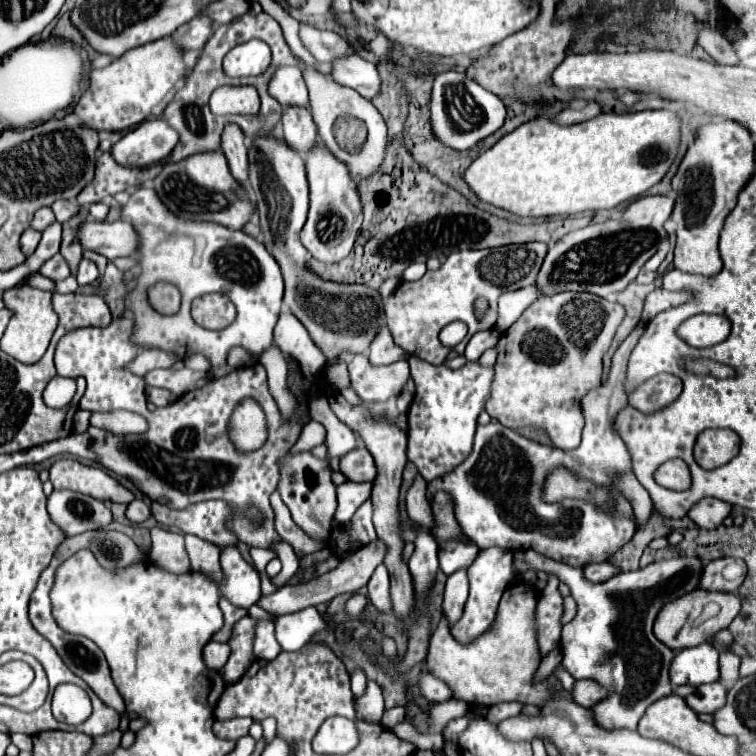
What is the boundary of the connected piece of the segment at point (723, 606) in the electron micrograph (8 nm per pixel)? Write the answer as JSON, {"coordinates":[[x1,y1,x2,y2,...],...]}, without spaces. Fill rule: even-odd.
{"coordinates":[[695,589,671,603,665,603,655,619,655,637,669,649,681,651,685,647,695,647,713,637,717,631,729,627,733,617,739,613,741,601,735,593,711,593]]}

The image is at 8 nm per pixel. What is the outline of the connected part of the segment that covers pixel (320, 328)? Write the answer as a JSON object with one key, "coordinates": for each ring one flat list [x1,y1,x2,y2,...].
{"coordinates":[[267,135,267,137,253,137,249,147,249,183,253,187,255,199,257,199,257,213,259,213,259,227,261,227,261,241,267,247,267,251,275,257,275,261,281,267,283,279,285,279,285,297,283,303,291,309,291,313,305,325,315,345,323,351,327,359,367,353,371,341,377,337,379,327,385,325,385,311,383,311,383,297,377,289,371,289,367,285,359,283,337,283,337,281,325,281,317,277,307,267,307,249,299,241,299,231,305,225,307,209,309,209,309,187,305,177,305,163,299,153,289,149,283,137]]}

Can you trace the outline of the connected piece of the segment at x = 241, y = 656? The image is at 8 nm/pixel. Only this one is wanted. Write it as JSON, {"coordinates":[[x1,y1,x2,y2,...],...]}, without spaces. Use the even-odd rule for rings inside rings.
{"coordinates":[[245,615,233,627,233,633,231,633,231,637,227,641,227,645,231,647,231,655,229,655,229,661,225,663,225,667,219,671,227,685,237,683,243,677,243,673,249,669,253,659,255,659,253,657,255,625,257,625,257,619]]}

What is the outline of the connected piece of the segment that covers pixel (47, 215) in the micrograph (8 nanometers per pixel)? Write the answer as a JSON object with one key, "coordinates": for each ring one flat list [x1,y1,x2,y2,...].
{"coordinates":[[45,207,45,209,39,209,31,221,31,227,37,229,37,231,43,231,49,223,55,223,55,215,51,211,51,207]]}

